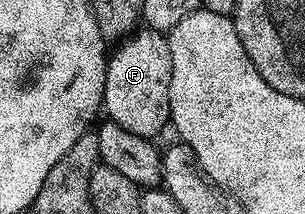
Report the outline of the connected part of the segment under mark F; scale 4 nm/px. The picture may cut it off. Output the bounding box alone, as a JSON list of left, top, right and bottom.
[104,28,172,139]

